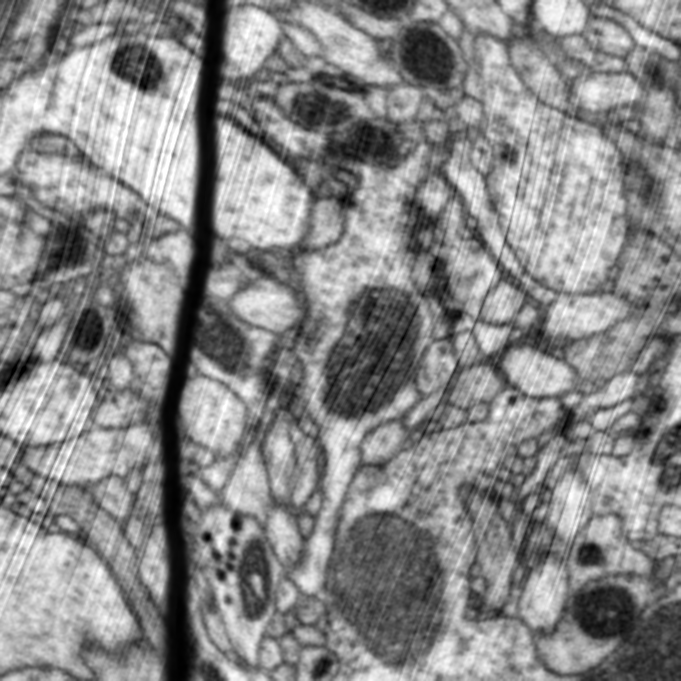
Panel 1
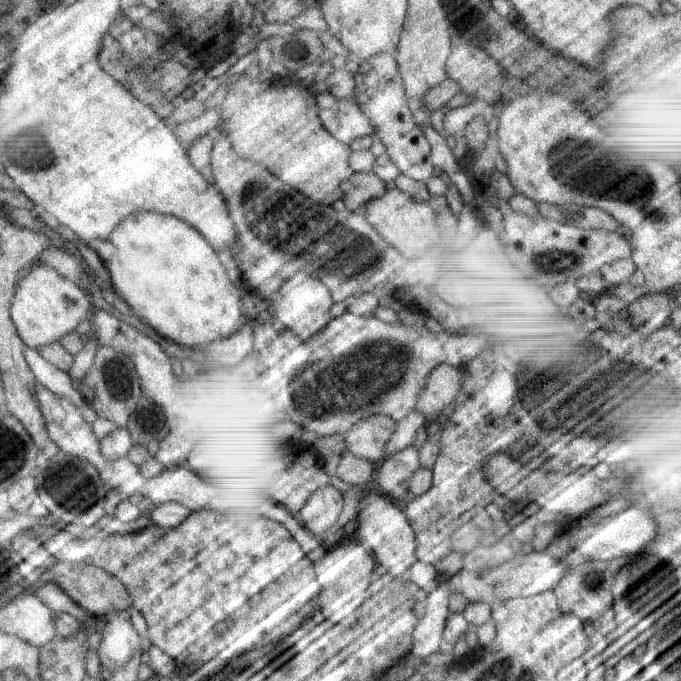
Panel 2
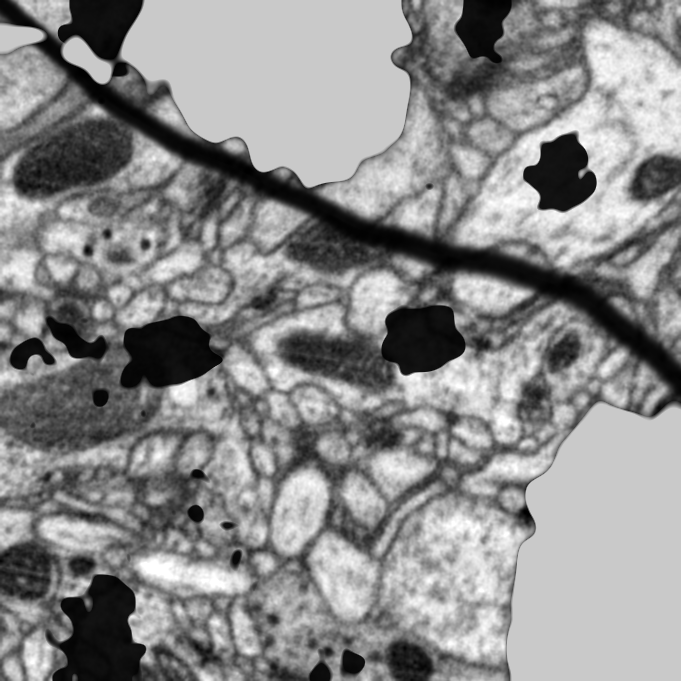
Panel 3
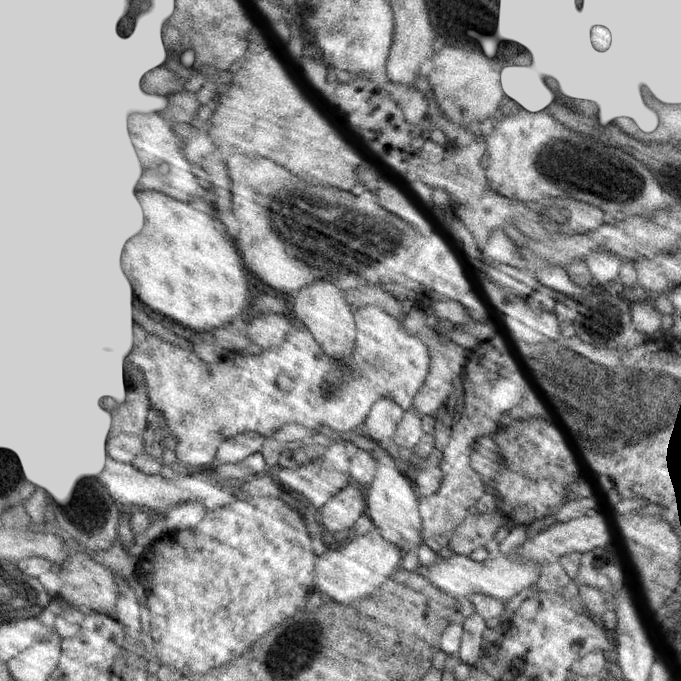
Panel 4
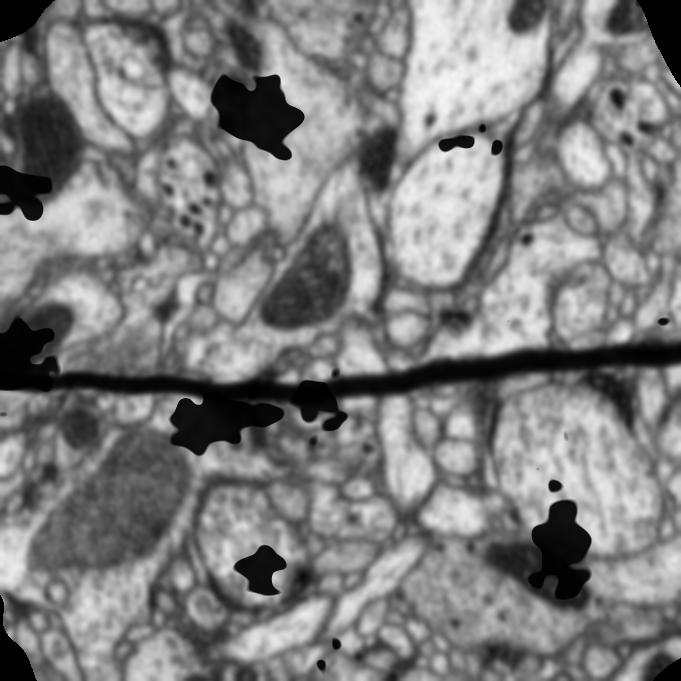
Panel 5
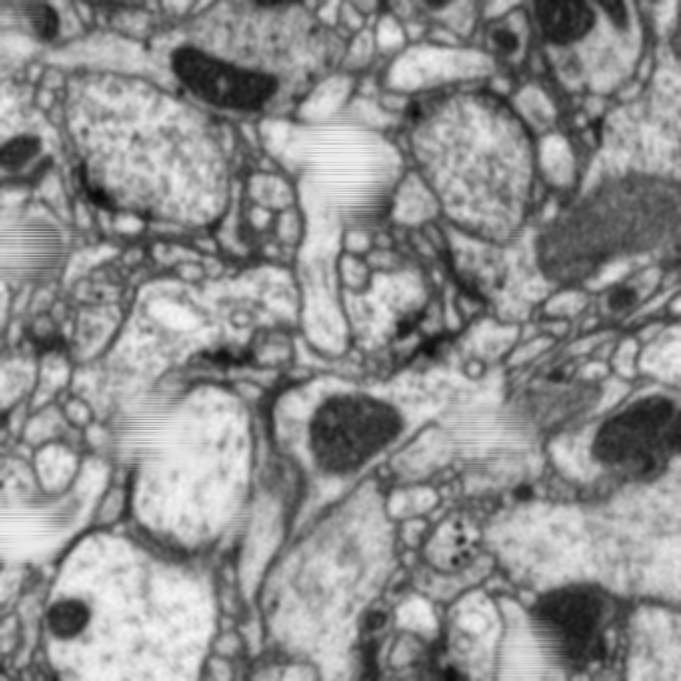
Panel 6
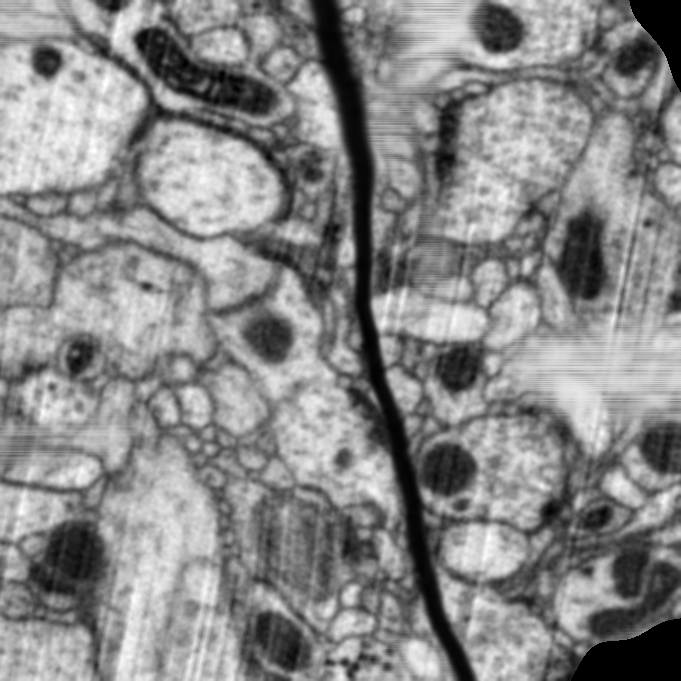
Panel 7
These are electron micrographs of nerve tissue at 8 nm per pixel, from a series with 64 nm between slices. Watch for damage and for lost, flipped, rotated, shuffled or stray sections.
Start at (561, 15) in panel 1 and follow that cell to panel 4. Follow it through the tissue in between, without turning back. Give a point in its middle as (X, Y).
(8, 639)

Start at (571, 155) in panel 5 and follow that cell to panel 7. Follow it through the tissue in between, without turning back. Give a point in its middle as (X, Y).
(223, 46)

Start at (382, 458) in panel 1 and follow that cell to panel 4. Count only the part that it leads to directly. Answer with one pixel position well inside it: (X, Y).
(446, 361)

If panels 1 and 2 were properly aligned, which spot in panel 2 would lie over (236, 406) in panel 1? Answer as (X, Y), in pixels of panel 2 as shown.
(407, 250)

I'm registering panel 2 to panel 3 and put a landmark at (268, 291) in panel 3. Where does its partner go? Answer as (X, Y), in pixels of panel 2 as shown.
(405, 298)

